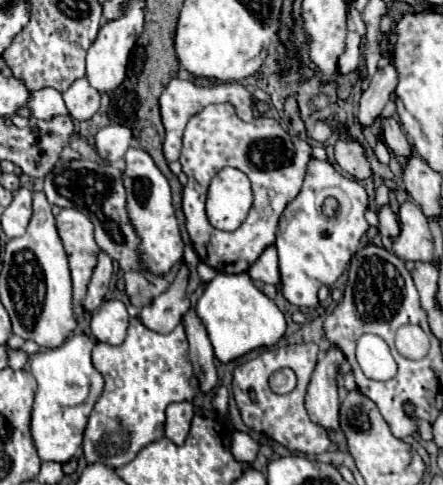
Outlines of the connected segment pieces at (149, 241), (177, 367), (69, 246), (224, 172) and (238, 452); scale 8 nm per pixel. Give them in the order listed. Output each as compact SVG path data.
M131 147L125 153L125 189L127 189L127 209L129 209L129 219L133 221L139 237L141 237L141 257L143 265L151 269L157 275L163 275L171 269L173 263L183 259L183 239L179 233L177 217L171 205L171 187L163 173L157 169L153 163L151 155L145 149L135 149Z
M139 317L129 319L127 339L121 345L95 345L93 365L105 377L105 391L95 403L85 429L83 455L87 463L103 463L117 469L133 461L145 445L163 437L167 405L197 397L197 385L193 385L195 369L187 349L183 325L161 335L147 329Z
M61 209L57 215L57 231L69 257L73 301L79 305L85 299L85 291L99 253L99 245L93 237L93 223L77 209Z
M233 167L221 169L207 193L209 223L221 231L237 229L247 217L249 201L253 201L253 193L245 173Z
M233 431L233 441L231 441L231 451L235 455L237 461L255 461L255 455L259 450L259 443L253 441L247 433L241 431Z

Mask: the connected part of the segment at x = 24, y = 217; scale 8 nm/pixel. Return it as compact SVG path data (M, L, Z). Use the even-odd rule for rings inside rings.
M21 187L19 191L15 191L13 203L3 211L1 225L9 239L25 233L31 217L31 199L33 199L33 191L27 187Z

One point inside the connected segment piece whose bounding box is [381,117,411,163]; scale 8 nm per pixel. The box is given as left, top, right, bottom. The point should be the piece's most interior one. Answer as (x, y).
(395, 138)

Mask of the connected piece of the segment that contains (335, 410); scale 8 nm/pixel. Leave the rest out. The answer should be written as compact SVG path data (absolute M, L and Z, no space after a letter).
M333 347L317 363L309 389L305 395L305 409L313 423L325 427L327 431L339 431L339 397L337 397L337 371L339 361L345 355L341 349Z

